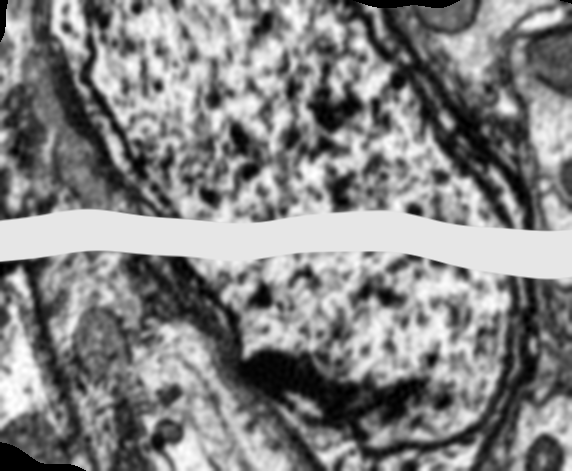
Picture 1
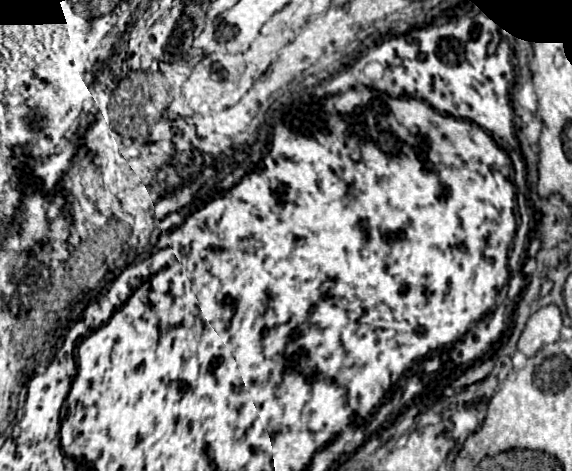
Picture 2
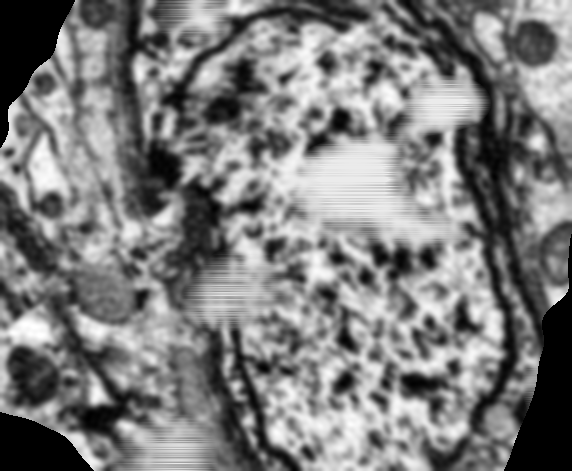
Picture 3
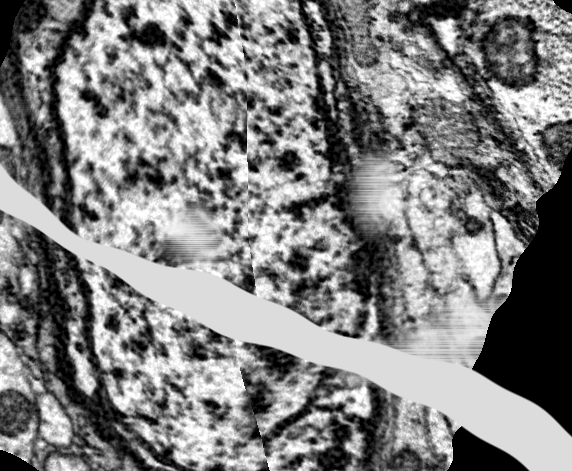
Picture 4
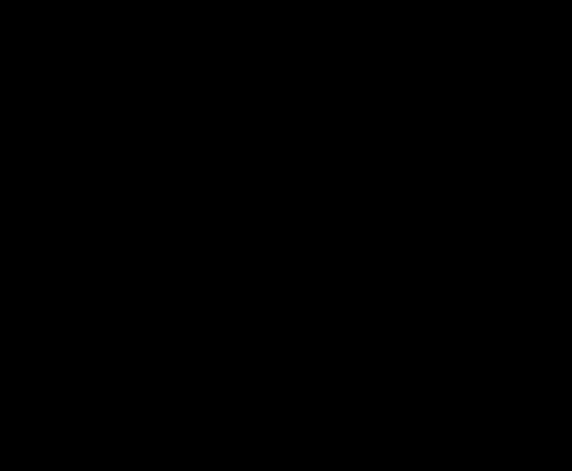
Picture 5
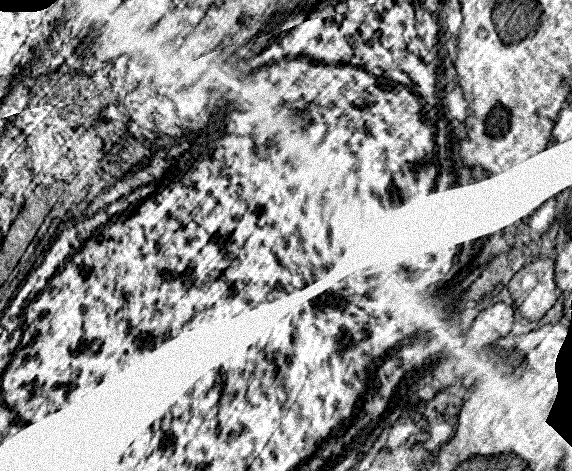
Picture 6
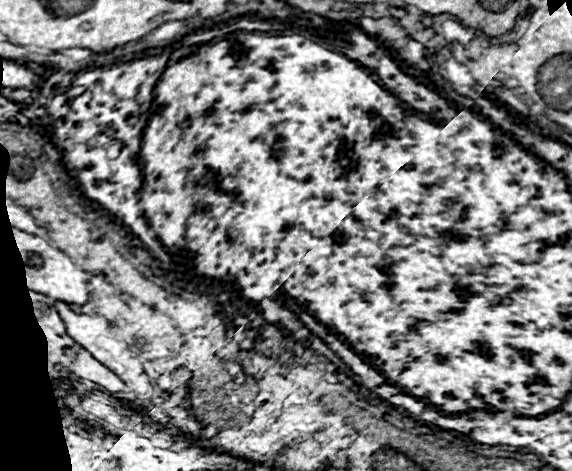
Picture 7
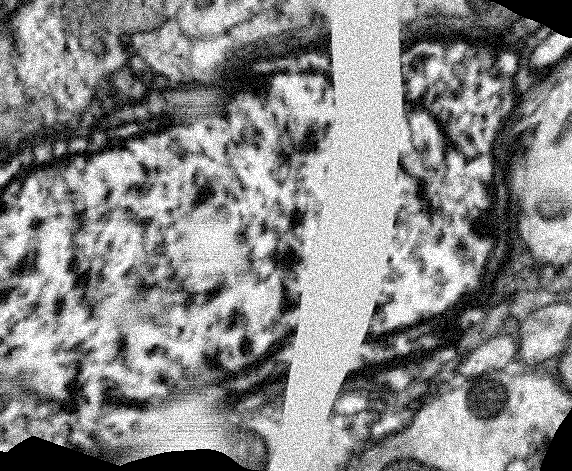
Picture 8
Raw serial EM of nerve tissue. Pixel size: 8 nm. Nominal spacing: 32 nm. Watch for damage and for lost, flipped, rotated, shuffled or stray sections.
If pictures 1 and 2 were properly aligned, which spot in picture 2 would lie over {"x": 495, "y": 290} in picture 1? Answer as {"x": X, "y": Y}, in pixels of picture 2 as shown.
{"x": 488, "y": 283}

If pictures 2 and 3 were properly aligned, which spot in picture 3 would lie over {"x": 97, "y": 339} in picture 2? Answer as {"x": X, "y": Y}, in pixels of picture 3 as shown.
{"x": 269, "y": 429}

